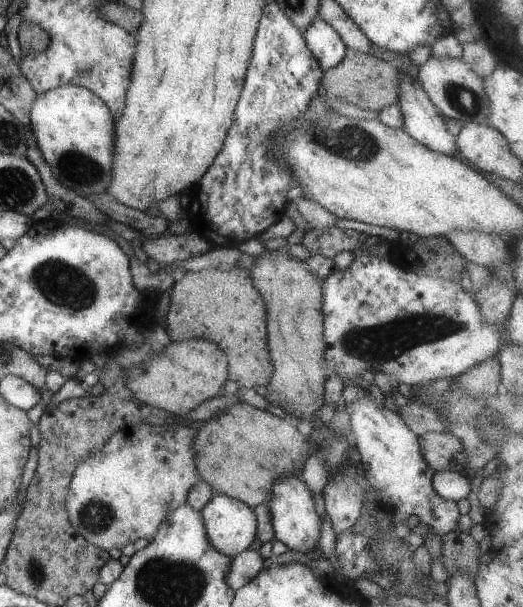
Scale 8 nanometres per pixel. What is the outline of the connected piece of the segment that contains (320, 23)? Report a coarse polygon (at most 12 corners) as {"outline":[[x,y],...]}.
{"outline":[[323,20],[301,30],[324,70],[336,68],[347,51]]}

